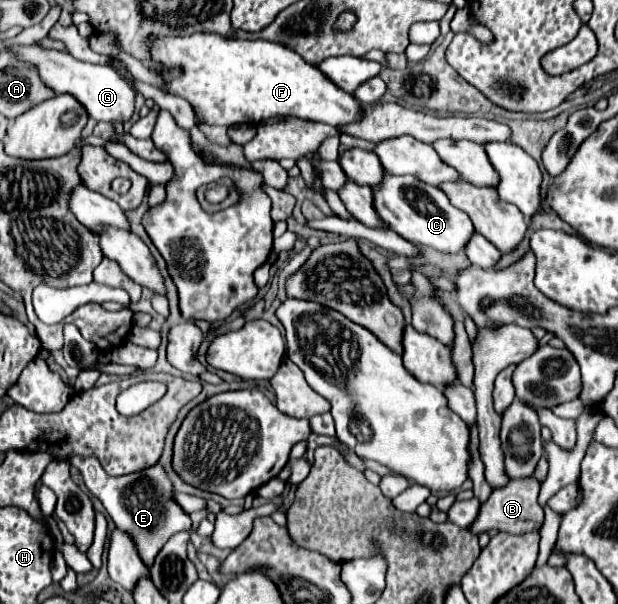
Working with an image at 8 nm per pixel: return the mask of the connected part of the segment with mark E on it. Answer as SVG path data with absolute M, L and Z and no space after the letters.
M71 457L69 463L79 469L87 489L103 503L115 525L133 539L139 557L147 567L153 565L157 553L163 549L171 535L179 531L191 531L191 517L173 499L175 489L161 463L155 463L139 473L129 473L123 477L105 475L103 467L95 457Z

